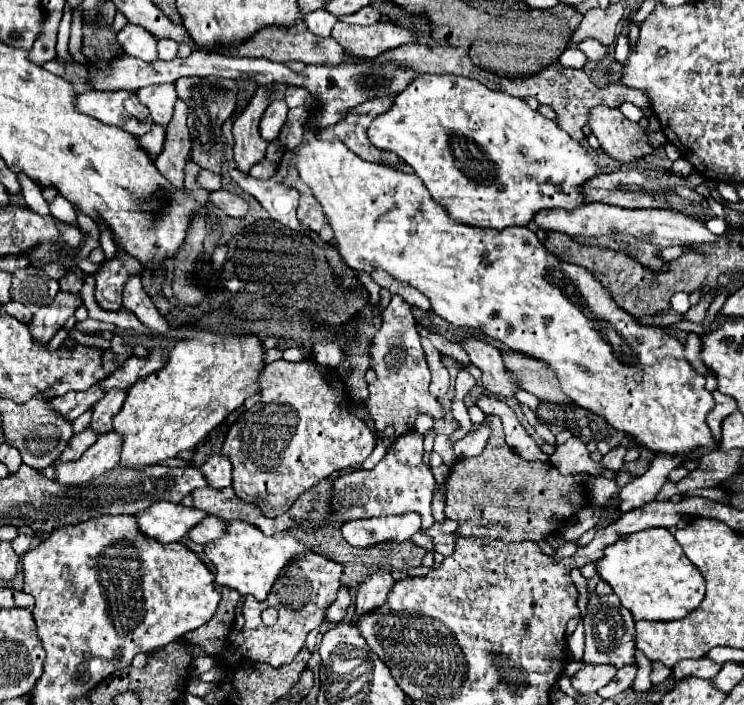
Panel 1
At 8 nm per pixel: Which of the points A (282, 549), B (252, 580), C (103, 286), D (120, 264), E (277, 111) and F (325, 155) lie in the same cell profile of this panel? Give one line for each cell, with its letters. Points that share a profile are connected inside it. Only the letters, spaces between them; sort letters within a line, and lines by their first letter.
A B
C D
E
F

